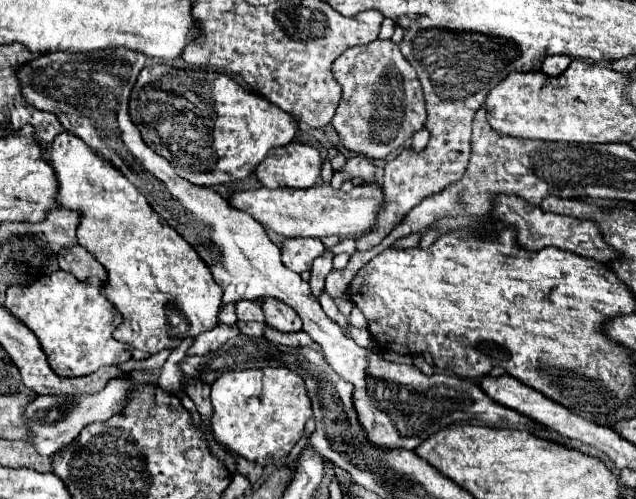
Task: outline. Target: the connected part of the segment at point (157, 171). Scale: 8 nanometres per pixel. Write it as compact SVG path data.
M128 49L78 55L48 53L20 65L18 71L24 75L18 75L18 81L22 97L30 105L54 113L66 131L78 135L96 153L112 161L140 189L150 205L202 255L214 281L224 291L224 305L240 299L274 297L290 305L302 317L304 333L322 347L332 369L354 385L352 401L368 443L374 443L374 447L382 451L416 449L434 431L470 419L486 421L496 427L544 429L544 425L530 421L526 415L492 401L472 381L440 373L426 377L414 365L390 363L380 353L360 347L352 337L342 333L340 327L326 317L318 299L312 297L310 283L282 263L280 249L268 239L266 229L254 217L230 207L212 187L190 185L190 181L174 173L172 165L162 159L162 155L146 147L128 113L130 91L144 63L146 57L142 53Z

